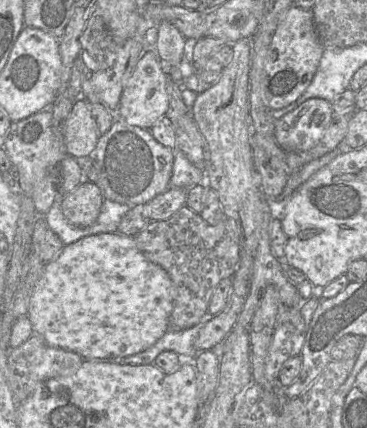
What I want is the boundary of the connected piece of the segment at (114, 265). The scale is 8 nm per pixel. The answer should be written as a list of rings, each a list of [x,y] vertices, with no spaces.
[[[105,232],[86,236],[72,244],[65,245],[54,260],[45,263],[42,276],[31,296],[27,316],[32,324],[34,334],[40,335],[50,346],[75,352],[84,360],[122,358],[146,350],[168,331],[168,321],[173,308],[173,298],[174,287],[168,273],[162,267],[149,261],[144,256],[139,250],[133,236],[119,232]]]

